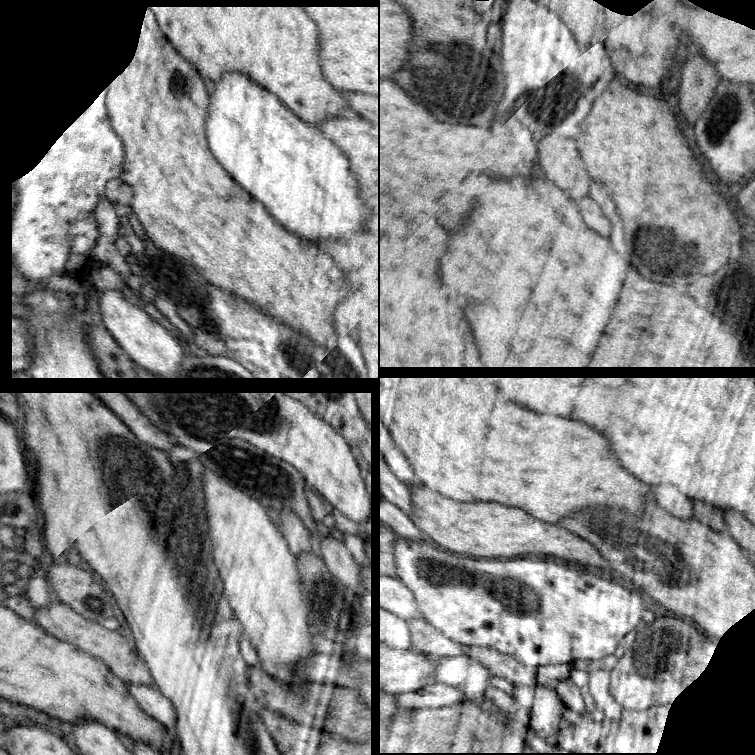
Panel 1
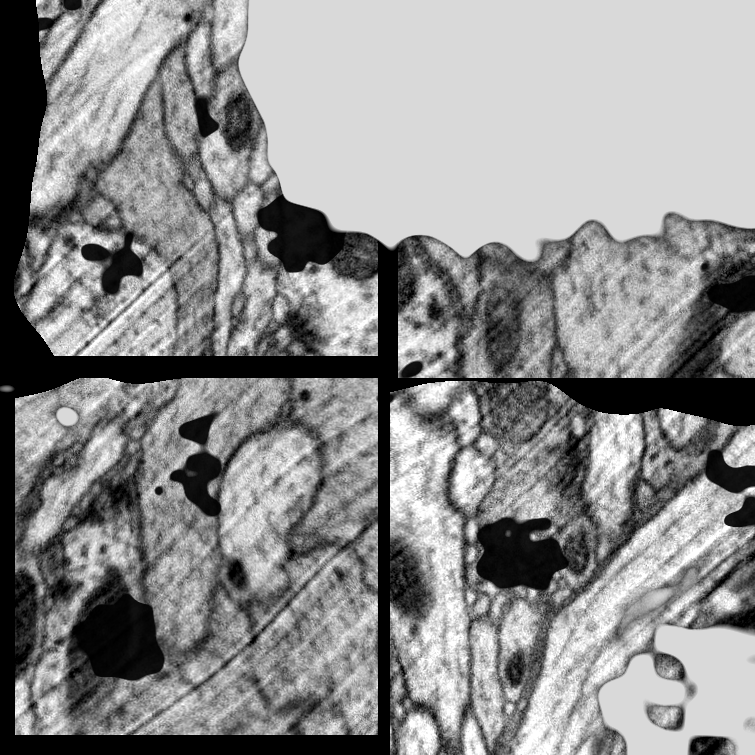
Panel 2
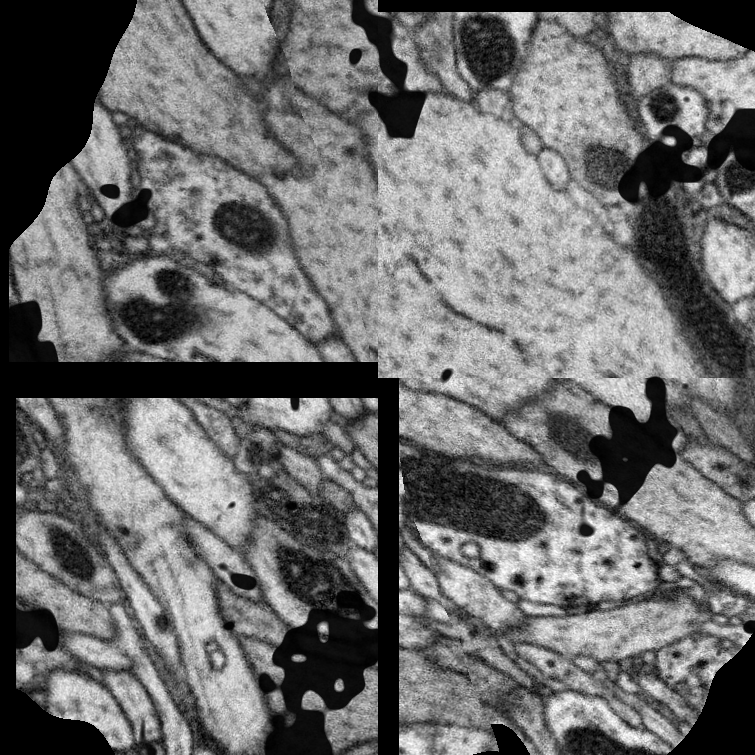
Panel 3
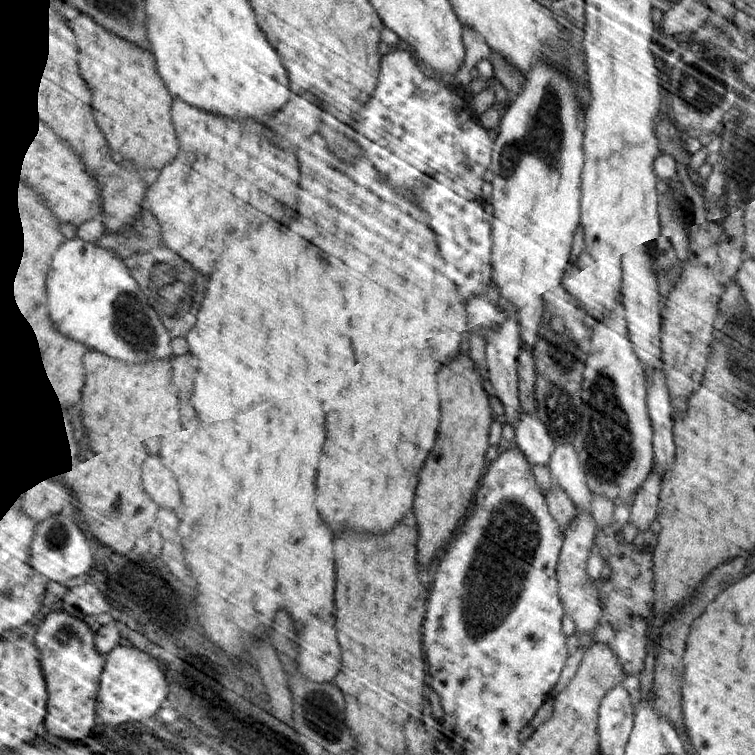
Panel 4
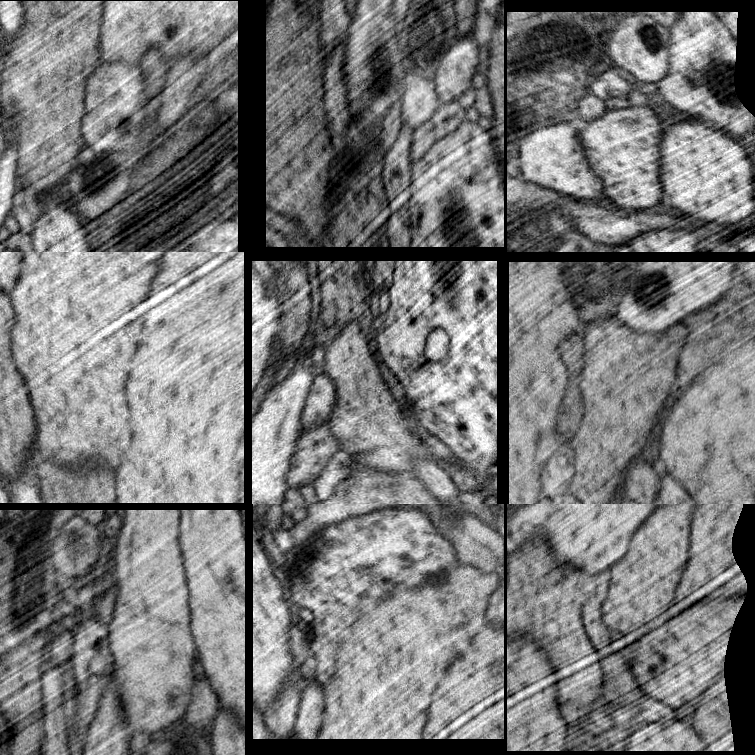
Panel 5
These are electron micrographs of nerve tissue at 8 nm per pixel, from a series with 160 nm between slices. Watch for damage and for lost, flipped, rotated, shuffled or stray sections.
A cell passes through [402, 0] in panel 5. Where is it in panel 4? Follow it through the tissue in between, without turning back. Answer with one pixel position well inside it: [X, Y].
[558, 303]

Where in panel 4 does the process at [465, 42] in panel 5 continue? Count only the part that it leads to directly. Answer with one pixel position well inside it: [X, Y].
[531, 437]

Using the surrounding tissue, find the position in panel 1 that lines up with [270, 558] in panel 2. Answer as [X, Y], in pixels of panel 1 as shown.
[293, 154]

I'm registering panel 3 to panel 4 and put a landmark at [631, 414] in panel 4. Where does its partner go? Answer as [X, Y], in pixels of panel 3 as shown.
[272, 578]

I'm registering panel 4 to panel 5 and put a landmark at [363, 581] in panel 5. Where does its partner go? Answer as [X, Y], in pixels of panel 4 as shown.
[426, 139]

